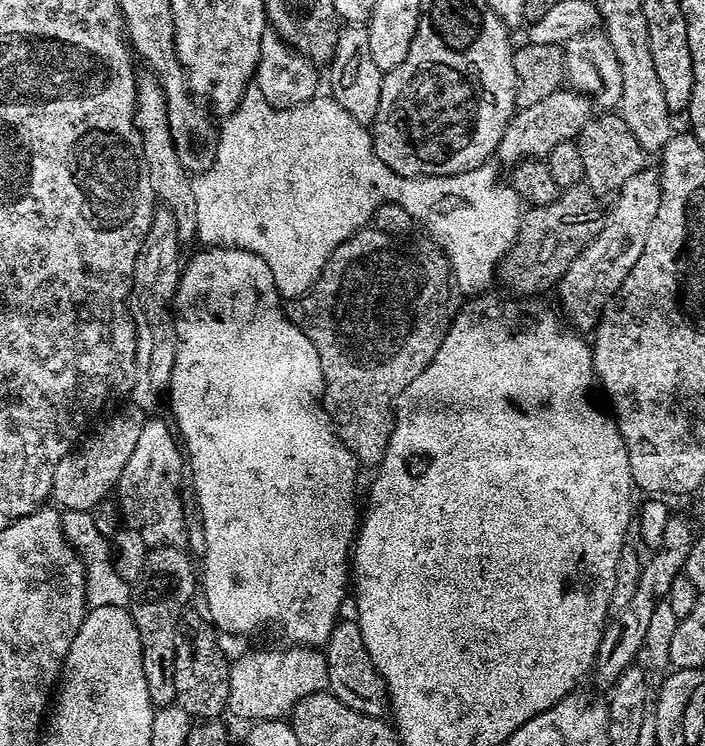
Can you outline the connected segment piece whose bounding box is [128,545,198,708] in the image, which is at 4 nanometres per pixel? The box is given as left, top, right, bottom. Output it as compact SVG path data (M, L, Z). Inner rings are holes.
M164 545L149 551L147 562L141 577L135 583L129 612L132 621L139 630L140 643L143 646L143 673L153 707L171 706L176 702L174 688L174 661L180 645L178 632L182 630L184 613L194 590L198 588L198 576L185 549L177 545Z

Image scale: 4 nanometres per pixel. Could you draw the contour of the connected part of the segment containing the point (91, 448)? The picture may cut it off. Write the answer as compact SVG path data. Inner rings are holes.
M124 408L114 413L92 437L89 435L83 443L68 452L54 470L51 499L56 499L55 503L61 509L70 512L95 509L95 504L102 503L110 496L120 480L122 470L126 470L126 462L130 462L130 454L134 454L134 446L145 419L145 413L140 413L138 409Z

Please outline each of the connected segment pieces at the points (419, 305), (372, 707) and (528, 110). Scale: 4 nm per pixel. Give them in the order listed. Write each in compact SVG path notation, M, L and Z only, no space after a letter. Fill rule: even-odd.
M375 226L362 228L359 232L355 232L350 239L336 247L334 254L330 254L330 258L316 283L312 285L309 292L305 292L303 296L299 297L297 304L300 305L296 308L296 316L294 315L296 327L302 334L306 334L306 338L310 338L314 350L318 350L318 367L320 367L321 374L324 375L324 392L322 388L323 411L334 429L334 435L348 447L350 454L354 454L354 458L361 465L372 464L372 466L378 466L383 462L384 451L390 442L390 434L392 433L394 409L397 407L400 395L404 393L406 386L410 386L410 382L414 382L414 378L418 378L418 374L422 374L426 370L426 366L430 366L430 362L436 359L438 346L442 346L444 335L448 333L450 317L454 312L454 308L448 305L452 300L451 294L448 293L450 269L443 250L437 248L435 243L432 242L427 242L428 244L408 243L412 242L401 242L397 237L387 236L386 233L378 231ZM416 264L432 264L432 280L428 276L420 276L416 280L416 285L412 281L412 275L416 272Z
M341 619L337 623L323 649L323 654L328 660L329 668L327 691L336 696L338 702L346 702L350 710L358 710L367 716L383 717L389 711L388 687L370 658L370 650L366 650L366 642L362 642L362 630L355 619Z
M575 90L550 94L550 98L521 107L513 115L502 134L502 142L496 147L495 159L501 165L515 166L525 158L546 158L559 143L575 141L582 128L593 119L594 104L589 97Z

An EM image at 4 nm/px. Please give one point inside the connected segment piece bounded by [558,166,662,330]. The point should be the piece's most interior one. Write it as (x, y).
(591, 281)

